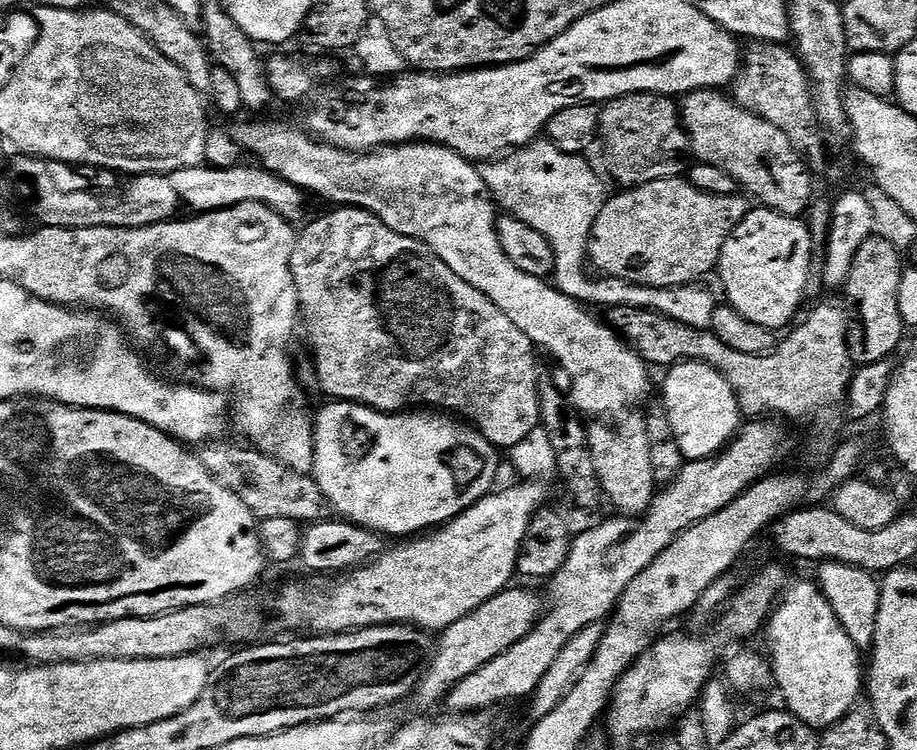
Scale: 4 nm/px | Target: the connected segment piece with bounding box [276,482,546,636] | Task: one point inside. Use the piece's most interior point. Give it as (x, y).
(430, 583)

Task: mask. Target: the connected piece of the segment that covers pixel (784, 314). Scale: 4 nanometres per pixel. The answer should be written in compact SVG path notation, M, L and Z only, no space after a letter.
M756 206L722 246L718 277L724 283L727 303L738 314L758 326L781 330L797 319L796 311L806 300L811 265L812 239L807 223L795 216L783 216L770 208Z

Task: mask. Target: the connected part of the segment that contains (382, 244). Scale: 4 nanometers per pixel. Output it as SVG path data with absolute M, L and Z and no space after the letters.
M336 206L328 211L332 212L318 217L313 224L305 223L299 229L294 254L290 258L294 286L300 299L300 315L303 323L308 323L308 332L312 335L312 348L316 351L316 376L320 379L321 390L328 398L336 402L364 404L368 408L389 414L416 410L421 406L427 406L432 410L447 410L452 414L464 412L463 419L477 432L481 432L498 450L514 448L531 431L539 429L541 425L536 393L537 353L530 338L526 338L526 334L522 334L522 330L518 330L518 326L514 326L514 322L510 322L510 318L506 318L506 314L502 314L502 310L498 310L498 306L494 306L494 302L490 302L490 298L482 294L482 290L474 290L470 282L462 282L462 278L458 278L458 274L454 274L454 270L450 270L450 266L442 262L442 258L434 255L419 240L406 238L390 230L390 226L383 224L375 214L365 212L362 208Z

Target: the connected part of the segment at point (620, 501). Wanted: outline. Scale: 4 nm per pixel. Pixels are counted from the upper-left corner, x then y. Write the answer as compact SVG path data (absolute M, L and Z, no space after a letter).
M629 415L624 425L615 432L612 428L607 428L607 423L596 422L587 429L589 452L593 456L594 470L600 479L600 490L606 497L607 503L610 502L616 507L617 513L639 518L648 511L652 505L653 498L656 497L658 485L654 478L654 466L650 466L650 438L648 437L648 425L643 419Z

